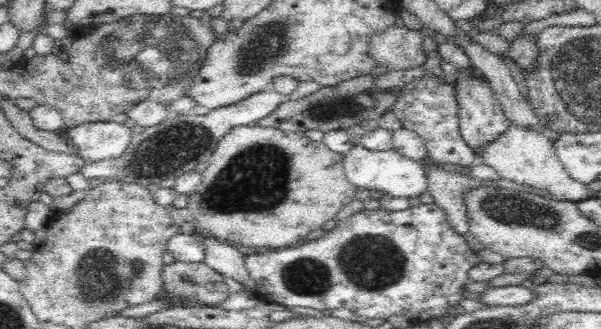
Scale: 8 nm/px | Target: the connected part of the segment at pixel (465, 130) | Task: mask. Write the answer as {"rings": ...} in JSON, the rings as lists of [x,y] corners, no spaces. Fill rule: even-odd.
{"rings":[[[474,67],[460,70],[455,88],[460,107],[460,134],[469,149],[477,154],[496,142],[512,124],[504,115],[501,104],[489,87],[489,83]],[[471,71],[475,71],[475,73],[471,75]]]}

